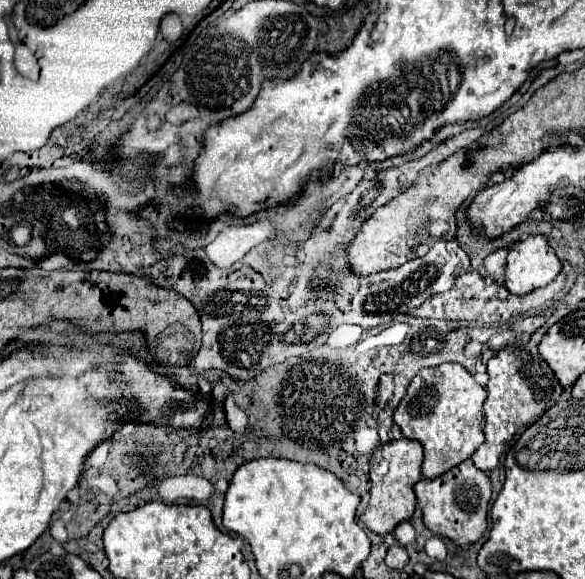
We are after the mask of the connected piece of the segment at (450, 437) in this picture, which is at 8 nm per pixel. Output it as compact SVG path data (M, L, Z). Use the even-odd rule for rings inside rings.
M443 363L439 367L429 367L419 371L405 397L393 413L395 425L399 425L403 437L419 441L425 449L423 477L435 479L459 463L471 459L475 449L485 441L485 403L487 391L475 383L473 375L459 363Z

